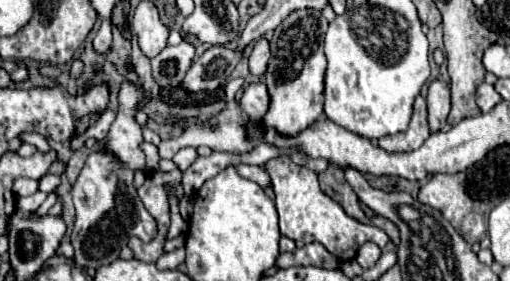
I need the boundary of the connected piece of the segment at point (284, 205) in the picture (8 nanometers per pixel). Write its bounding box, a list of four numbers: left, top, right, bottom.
[263,155,389,261]

